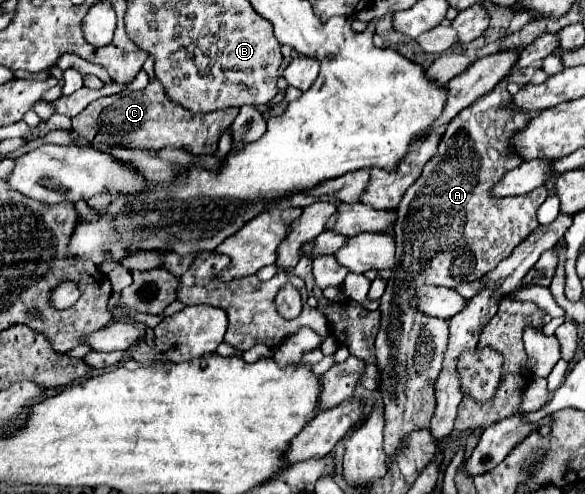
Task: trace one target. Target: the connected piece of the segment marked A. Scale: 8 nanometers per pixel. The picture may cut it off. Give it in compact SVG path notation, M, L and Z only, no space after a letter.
M500 81L490 93L474 101L462 113L458 113L438 147L438 153L426 163L420 179L408 189L406 197L398 207L398 221L394 225L396 239L396 267L392 269L392 277L386 285L384 295L380 297L380 313L382 325L376 335L376 367L380 375L378 391L384 401L384 449L386 449L386 465L394 459L394 453L402 449L404 439L410 431L430 429L430 417L436 409L434 385L442 371L444 353L448 347L448 323L430 315L420 313L414 305L414 289L418 285L438 285L438 287L456 287L458 283L482 279L490 269L510 257L514 247L528 237L536 227L536 211L548 197L546 187L536 187L526 195L512 197L494 197L492 189L514 167L522 165L522 157L510 147L512 135L520 133L528 121L534 117L530 111L516 111L512 105L512 95L506 91L508 81Z

